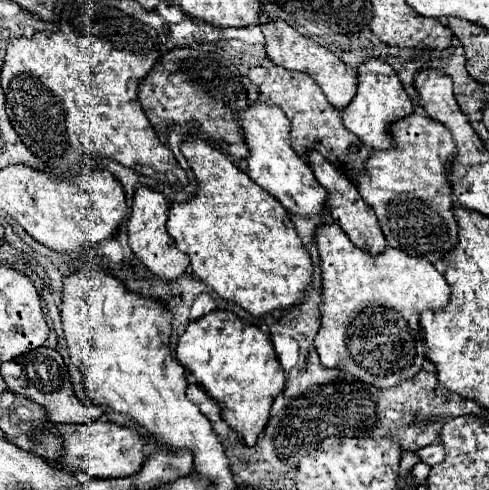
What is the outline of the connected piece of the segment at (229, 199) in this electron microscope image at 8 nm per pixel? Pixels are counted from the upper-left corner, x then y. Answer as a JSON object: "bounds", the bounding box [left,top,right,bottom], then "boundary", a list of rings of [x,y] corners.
{"bounds":[166,138,314,318],"boundary":[[[188,138],[180,150],[198,178],[198,192],[190,202],[176,202],[170,206],[166,226],[176,248],[190,258],[194,278],[212,288],[222,300],[242,306],[254,318],[262,318],[270,312],[290,312],[298,308],[312,286],[314,266],[308,250],[294,230],[288,212],[284,212],[282,204],[272,194],[268,194],[248,174],[236,168],[220,150],[212,148],[204,140]]]}

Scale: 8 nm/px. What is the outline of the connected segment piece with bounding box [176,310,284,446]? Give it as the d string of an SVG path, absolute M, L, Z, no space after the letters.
M214 310L186 326L176 346L176 358L220 404L222 420L242 436L246 446L254 446L268 422L274 398L284 388L284 370L276 360L270 336L244 324L232 312Z

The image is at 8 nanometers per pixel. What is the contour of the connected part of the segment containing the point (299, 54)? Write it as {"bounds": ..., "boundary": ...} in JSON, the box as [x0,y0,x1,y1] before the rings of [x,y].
{"bounds":[262,20,356,110],"boundary":[[[272,20],[266,26],[262,26],[262,32],[266,36],[266,54],[272,62],[276,62],[282,68],[288,70],[296,70],[296,72],[304,72],[308,74],[314,82],[320,84],[324,96],[328,98],[328,102],[338,108],[344,110],[352,98],[356,96],[356,76],[348,70],[348,66],[336,58],[328,48],[316,44],[314,40],[308,40],[306,36],[298,34],[292,26],[288,26],[284,20]]]}

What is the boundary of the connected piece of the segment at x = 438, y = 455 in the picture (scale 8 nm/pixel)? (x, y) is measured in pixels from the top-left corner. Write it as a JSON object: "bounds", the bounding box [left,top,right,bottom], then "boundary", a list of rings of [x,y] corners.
{"bounds":[418,444,444,466],"boundary":[[[430,444],[422,450],[418,450],[418,456],[422,458],[422,462],[432,466],[432,464],[438,464],[444,458],[444,448],[440,448],[440,444]]]}

